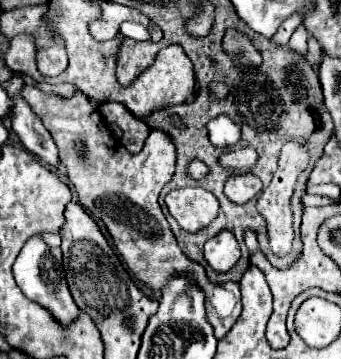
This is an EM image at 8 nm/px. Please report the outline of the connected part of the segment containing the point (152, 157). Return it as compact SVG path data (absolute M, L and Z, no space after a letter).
M26 84L20 94L30 104L32 112L50 130L56 146L60 148L60 162L68 170L68 178L78 192L80 206L104 222L114 246L134 276L152 292L160 292L170 276L188 276L206 296L206 320L212 324L214 336L218 340L224 338L240 316L240 294L214 294L214 284L206 280L204 268L200 264L188 262L180 250L158 204L160 190L172 180L176 172L174 142L166 134L152 130L142 152L128 154L128 150L116 138L102 138L102 116L80 90L72 98L64 100Z

